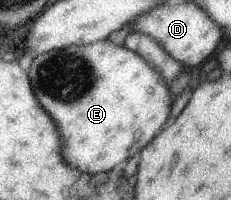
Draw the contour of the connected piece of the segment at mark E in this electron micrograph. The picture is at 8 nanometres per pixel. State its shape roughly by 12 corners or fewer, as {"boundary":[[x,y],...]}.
{"boundary":[[107,39],[32,59],[64,163],[107,172],[170,112],[144,58]]}

